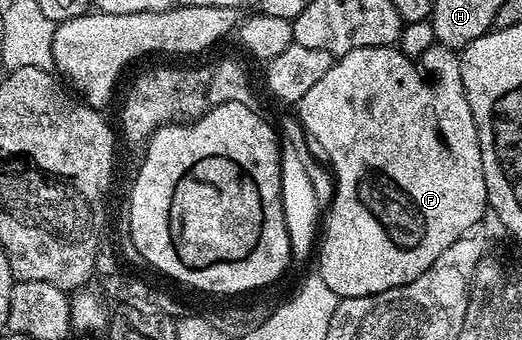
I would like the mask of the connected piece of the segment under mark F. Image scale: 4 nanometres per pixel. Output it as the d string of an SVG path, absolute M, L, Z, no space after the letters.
M435 43L427 49L422 56L413 59L405 56L397 46L388 48L360 48L351 50L346 56L334 59L331 70L303 94L303 98L295 105L297 119L304 128L305 135L316 147L321 147L320 155L327 161L335 182L334 198L327 209L327 215L323 220L323 235L319 240L319 251L315 261L319 267L319 275L327 286L338 298L346 296L374 296L383 290L391 290L395 286L403 286L419 274L423 274L463 234L463 230L471 230L471 226L482 223L487 216L489 208L489 195L487 194L487 182L483 174L483 158L479 150L479 138L475 118L471 114L471 106L467 102L467 94L463 90L463 74L461 73L461 57L452 48L444 48L442 44Z

